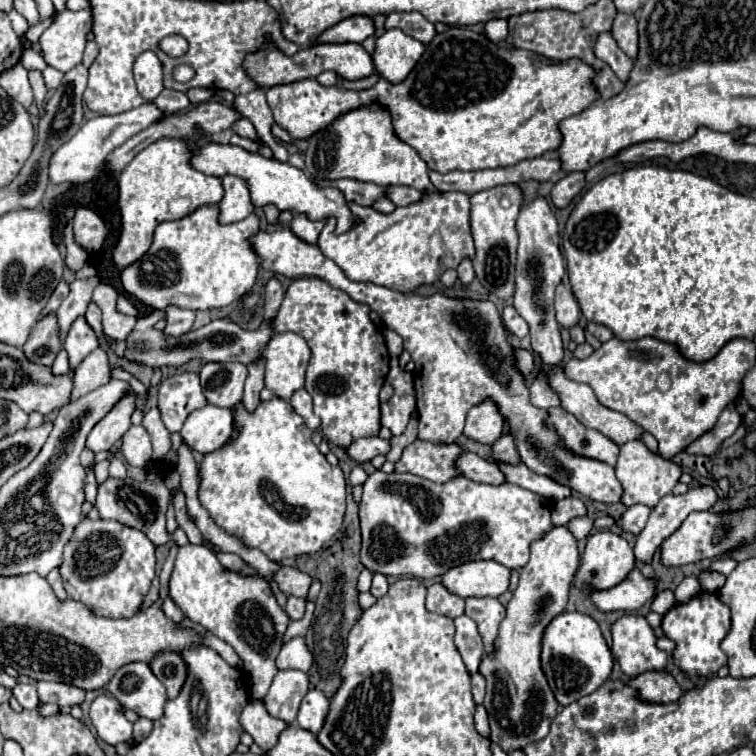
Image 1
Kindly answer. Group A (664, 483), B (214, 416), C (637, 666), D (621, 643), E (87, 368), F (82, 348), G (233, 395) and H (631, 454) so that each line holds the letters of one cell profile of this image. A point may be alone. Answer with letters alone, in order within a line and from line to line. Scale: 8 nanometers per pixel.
A H
B
C D
E
F
G

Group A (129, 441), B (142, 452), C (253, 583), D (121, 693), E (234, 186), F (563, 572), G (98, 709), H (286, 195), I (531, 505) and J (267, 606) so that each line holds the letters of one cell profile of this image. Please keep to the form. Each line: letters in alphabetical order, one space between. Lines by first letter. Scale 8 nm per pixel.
A B
C J
D
E
F
G
H
I

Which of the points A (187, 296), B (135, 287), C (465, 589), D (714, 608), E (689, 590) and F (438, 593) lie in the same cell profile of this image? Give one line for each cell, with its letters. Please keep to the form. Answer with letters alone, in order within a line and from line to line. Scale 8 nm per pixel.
A B
C
D
E
F

